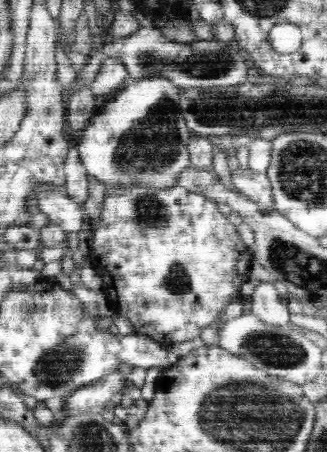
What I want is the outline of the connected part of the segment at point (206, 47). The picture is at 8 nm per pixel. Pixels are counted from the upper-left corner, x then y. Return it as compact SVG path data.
M158 26L140 27L135 33L104 44L101 51L94 51L87 58L87 63L76 73L73 82L62 89L63 102L67 93L81 91L83 85L90 87L101 64L107 58L117 58L127 68L132 81L143 77L162 77L173 82L180 89L210 89L211 87L233 87L247 81L247 71L253 66L250 55L233 40L224 44L213 39L179 43L165 40Z

